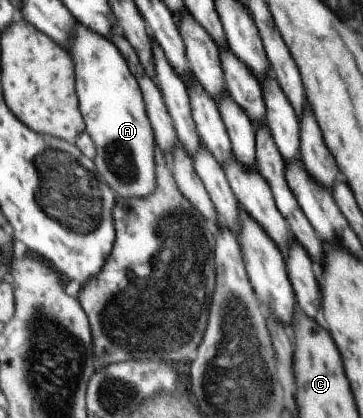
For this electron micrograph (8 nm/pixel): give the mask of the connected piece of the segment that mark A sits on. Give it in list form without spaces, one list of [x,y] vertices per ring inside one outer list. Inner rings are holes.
[[[75,20],[75,36],[68,44],[69,52],[73,52],[73,60],[77,60],[77,90],[81,96],[81,116],[85,116],[85,132],[95,144],[95,168],[103,176],[105,184],[118,197],[143,198],[151,194],[156,186],[155,132],[148,121],[142,94],[135,77],[129,72],[125,59],[117,47],[100,33],[96,33],[84,24]]]

